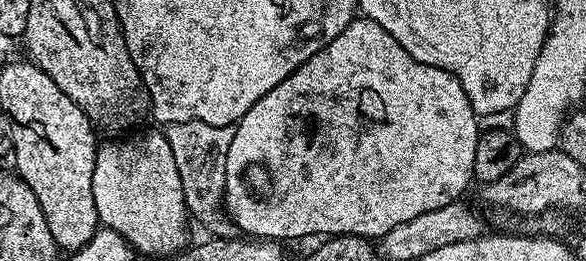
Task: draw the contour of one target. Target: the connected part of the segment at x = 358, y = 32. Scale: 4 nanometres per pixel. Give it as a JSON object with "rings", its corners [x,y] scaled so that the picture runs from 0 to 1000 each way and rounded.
{"rings":[[[621,61],[604,65],[602,84],[592,92],[592,107],[585,107],[585,123],[578,123],[578,138],[572,138],[572,153],[565,153],[565,169],[558,169],[544,199],[538,199],[538,215],[531,215],[517,249],[503,261],[503,276],[497,276],[497,291],[490,291],[490,307],[469,322],[469,337],[462,337],[462,352],[456,352],[456,368],[435,383],[435,398],[428,398],[428,414],[422,414],[418,441],[399,479],[399,521],[396,525],[394,559],[382,579],[386,613],[382,816],[413,900],[430,904],[439,920],[527,912],[532,897],[548,897],[541,904],[604,897],[606,904],[619,904],[631,920],[647,920],[660,889],[667,889],[667,874],[681,874],[681,858],[695,858],[695,843],[708,843],[708,828],[722,828],[722,812],[742,812],[742,797],[756,797],[788,755],[787,739],[799,720],[800,697],[805,701],[809,693],[805,632],[811,625],[811,567],[817,517],[814,467],[817,467],[817,444],[807,421],[807,402],[797,383],[797,352],[787,333],[776,287],[761,268],[742,268],[724,257],[718,238],[708,230],[708,215],[701,215],[701,199],[695,199],[695,184],[688,184],[688,169],[681,169],[681,153],[674,153],[674,138],[667,138],[667,123],[660,123],[660,107],[647,107],[647,92],[640,92],[640,77]]]}

